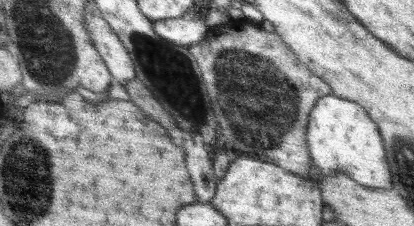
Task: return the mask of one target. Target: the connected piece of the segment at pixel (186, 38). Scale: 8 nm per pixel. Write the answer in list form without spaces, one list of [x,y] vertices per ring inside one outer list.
[[[182,17],[154,21],[152,28],[160,38],[185,47],[205,39],[212,29],[206,20],[184,20]]]

